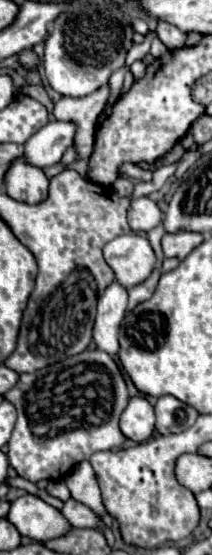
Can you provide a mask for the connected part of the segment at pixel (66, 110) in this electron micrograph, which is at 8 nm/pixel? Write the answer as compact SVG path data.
M100 87L98 91L74 99L74 97L60 97L54 103L54 117L60 121L74 121L78 125L74 145L78 149L78 159L90 157L92 147L94 147L94 123L100 111L104 109L106 101L110 97L110 87Z

